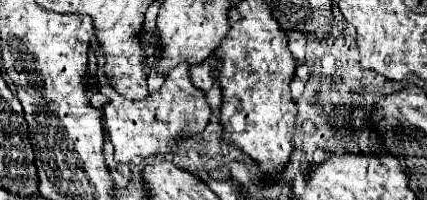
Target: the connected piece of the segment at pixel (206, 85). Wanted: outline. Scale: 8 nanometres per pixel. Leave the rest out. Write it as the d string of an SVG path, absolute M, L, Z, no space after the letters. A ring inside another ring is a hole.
M208 61L194 65L190 69L190 77L192 77L192 83L198 85L198 89L202 89L202 91L212 89L212 83L214 83L214 79L212 79L212 65Z

